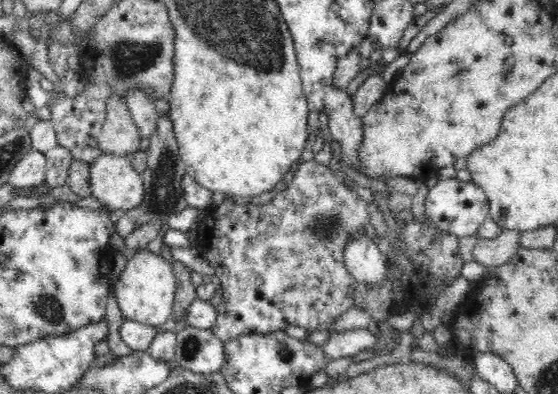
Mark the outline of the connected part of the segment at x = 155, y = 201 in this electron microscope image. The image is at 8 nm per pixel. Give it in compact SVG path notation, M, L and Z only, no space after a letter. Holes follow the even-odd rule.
M162 112L157 118L157 129L151 134L150 146L147 150L147 170L141 173L144 185L144 198L138 208L126 210L119 215L116 232L126 238L138 225L158 221L164 222L169 216L182 212L188 206L183 197L182 178L187 173L185 162L179 153L179 144L173 131L172 119L169 112ZM130 220L137 220L132 222Z

